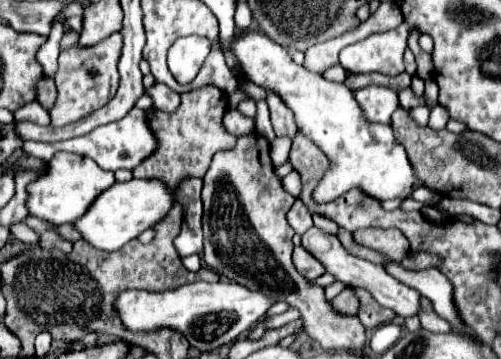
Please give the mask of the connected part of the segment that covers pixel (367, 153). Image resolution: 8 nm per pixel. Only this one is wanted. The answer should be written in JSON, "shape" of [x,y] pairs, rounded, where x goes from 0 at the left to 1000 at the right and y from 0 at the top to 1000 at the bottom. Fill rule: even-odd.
{"shape":[[[495,81],[491,92],[471,97],[463,136],[475,148],[483,209],[519,242],[555,259],[587,309],[603,370],[659,437],[659,471],[627,532],[631,560],[663,560],[699,532],[699,521],[719,521],[727,538],[739,538],[758,560],[814,549],[826,526],[842,521],[806,409],[786,382],[782,354],[727,331],[707,259],[687,231],[651,226],[643,209],[591,181],[567,131],[539,114],[515,81]]]}

